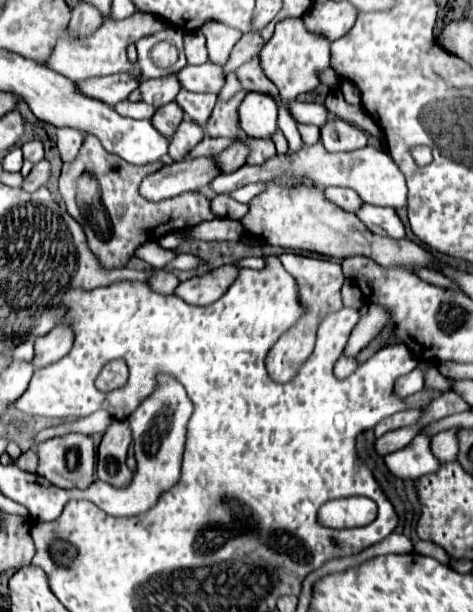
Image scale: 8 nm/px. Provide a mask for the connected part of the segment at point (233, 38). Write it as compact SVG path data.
M208 20L200 32L208 36L208 55L212 62L224 65L228 61L228 54L242 36L242 32L236 28L230 28L226 24L220 24L216 20Z

